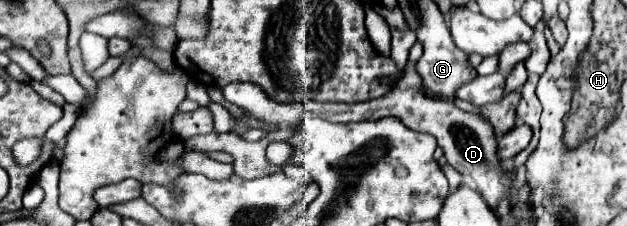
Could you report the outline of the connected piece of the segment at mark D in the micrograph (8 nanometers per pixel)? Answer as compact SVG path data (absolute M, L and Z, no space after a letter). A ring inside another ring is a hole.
M411 68L405 72L405 76L397 82L397 86L379 100L367 100L361 104L325 104L325 116L331 118L331 122L361 122L361 120L381 120L383 116L395 116L407 124L407 128L417 132L427 132L437 138L437 144L445 152L447 164L451 164L455 170L459 170L463 176L471 176L479 190L483 192L483 198L491 208L497 206L499 200L507 198L513 186L513 176L503 172L503 166L497 158L497 140L493 134L493 128L483 120L479 114L463 112L451 102L435 102L423 96L419 90L419 74Z

